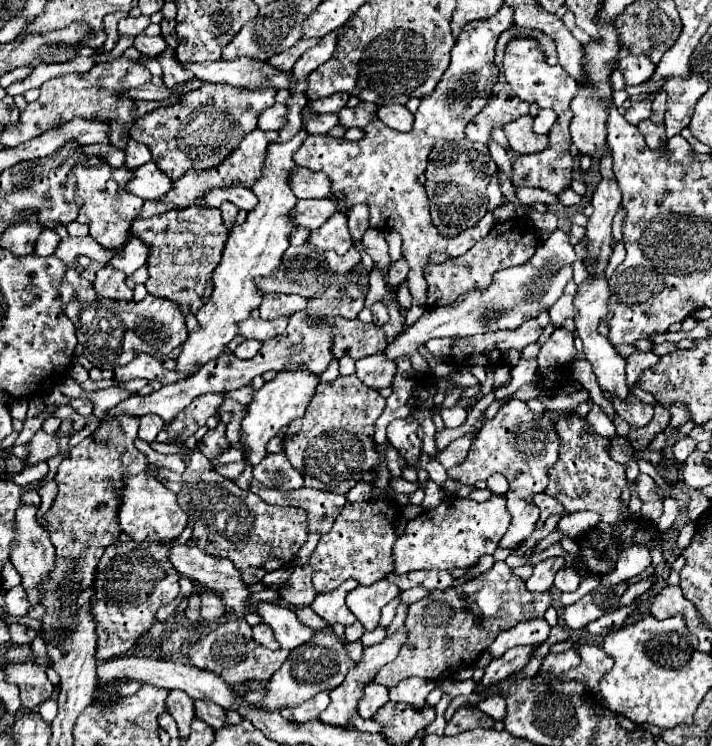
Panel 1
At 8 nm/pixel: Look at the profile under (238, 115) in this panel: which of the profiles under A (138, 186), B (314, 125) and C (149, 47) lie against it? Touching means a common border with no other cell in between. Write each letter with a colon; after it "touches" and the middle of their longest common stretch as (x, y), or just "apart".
A: touches (161, 170)
B: apart
C: apart

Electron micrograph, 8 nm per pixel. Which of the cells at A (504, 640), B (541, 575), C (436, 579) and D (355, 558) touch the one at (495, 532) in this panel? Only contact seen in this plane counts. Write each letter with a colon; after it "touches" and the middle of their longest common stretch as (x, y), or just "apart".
A: apart
B: apart
C: touches (419, 569)
D: touches (391, 554)

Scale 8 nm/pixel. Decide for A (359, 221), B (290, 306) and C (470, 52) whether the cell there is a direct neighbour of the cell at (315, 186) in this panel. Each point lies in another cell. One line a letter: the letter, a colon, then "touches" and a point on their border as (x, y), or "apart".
A: apart
B: apart
C: touches (320, 170)

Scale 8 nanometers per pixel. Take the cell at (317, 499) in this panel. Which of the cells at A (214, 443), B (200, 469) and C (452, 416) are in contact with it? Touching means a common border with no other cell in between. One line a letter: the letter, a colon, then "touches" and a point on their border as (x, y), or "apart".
A: apart
B: touches (283, 506)
C: apart

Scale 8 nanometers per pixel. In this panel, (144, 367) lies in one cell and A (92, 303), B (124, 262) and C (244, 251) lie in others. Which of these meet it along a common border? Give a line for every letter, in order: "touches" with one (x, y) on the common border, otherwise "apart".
A: touches (138, 353)
B: apart
C: touches (182, 372)

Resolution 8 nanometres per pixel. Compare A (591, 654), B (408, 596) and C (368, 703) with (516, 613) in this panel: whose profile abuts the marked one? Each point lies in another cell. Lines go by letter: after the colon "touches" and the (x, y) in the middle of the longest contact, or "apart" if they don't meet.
A: apart
B: touches (420, 599)
C: touches (381, 683)

